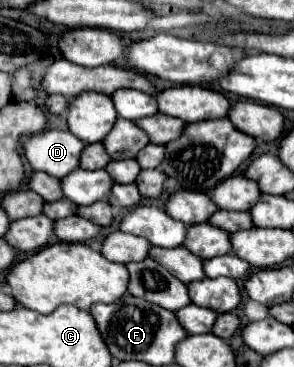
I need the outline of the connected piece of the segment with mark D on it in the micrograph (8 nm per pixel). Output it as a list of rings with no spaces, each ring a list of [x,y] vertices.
[[[44,130],[22,144],[24,158],[30,166],[54,178],[64,178],[68,172],[78,168],[82,148],[84,144],[76,136],[62,130]]]

